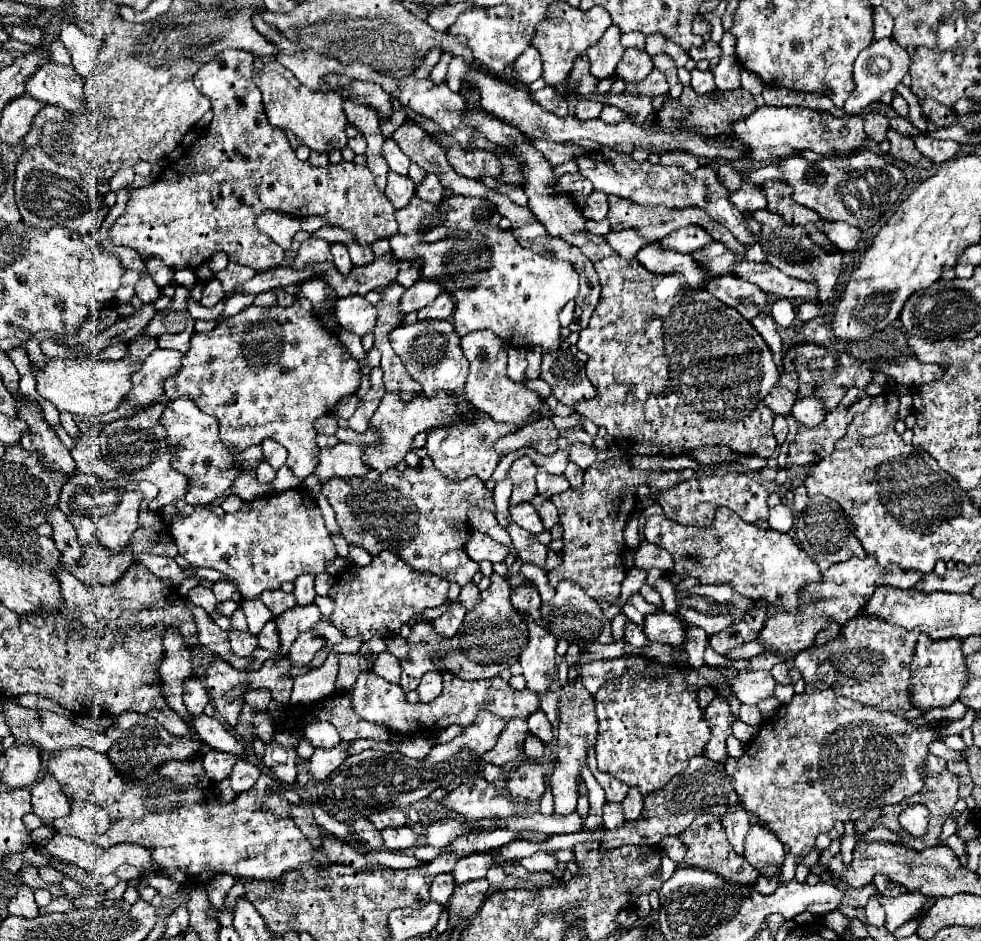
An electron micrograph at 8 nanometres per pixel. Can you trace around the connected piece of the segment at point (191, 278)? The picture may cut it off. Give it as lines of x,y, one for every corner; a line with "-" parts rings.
182,269
180,271
176,271
173,279
177,285
182,285
188,290
193,287
197,280
195,273
191,269

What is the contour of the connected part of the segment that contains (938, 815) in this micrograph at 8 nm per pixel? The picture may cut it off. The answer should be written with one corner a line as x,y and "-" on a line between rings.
930,755
928,761
930,777
926,781
926,789
906,799
906,803
924,803
930,809
930,847
938,845
942,835
942,825
950,817
954,803
958,801
958,775
946,769
946,761

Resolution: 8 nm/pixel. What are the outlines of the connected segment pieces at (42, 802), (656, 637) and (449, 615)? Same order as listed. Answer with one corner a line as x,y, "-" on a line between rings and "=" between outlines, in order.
46,773
42,781
38,781
32,787
32,811
44,819
46,825
52,821
70,815
70,801
62,793
58,781
54,781
54,775
=
658,611
650,617
646,617
644,633
646,633
646,637
650,637
650,641
668,643
668,645
680,647
680,649
686,643
686,625
684,625
684,621
676,615
672,615
672,613
664,613
664,611
=
456,599
456,601
448,601
448,611
444,615
440,615
438,619
434,619
434,629
438,635
446,635
452,637
458,627
462,625
462,619
466,615
464,605

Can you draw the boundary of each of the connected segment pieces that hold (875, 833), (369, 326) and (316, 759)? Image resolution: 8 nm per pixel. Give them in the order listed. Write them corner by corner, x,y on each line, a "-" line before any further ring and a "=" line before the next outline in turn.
878,825
878,827
874,827
872,831
868,831
864,837
860,837
857,843
859,841
872,841
872,839
884,839
884,841
892,841
892,843
898,843
898,841
900,841
900,837
898,837
896,833
892,833
888,827
=
358,295
338,299
334,307
334,315
342,329
356,333
358,337
372,333
376,325
376,309
364,297
=
340,743
340,745
334,747
334,749
316,749
314,755
312,755
310,761
308,761
308,771
310,771
310,775
312,775
314,779
318,779
318,781
326,779
326,777
346,759
344,749
346,749
346,743

